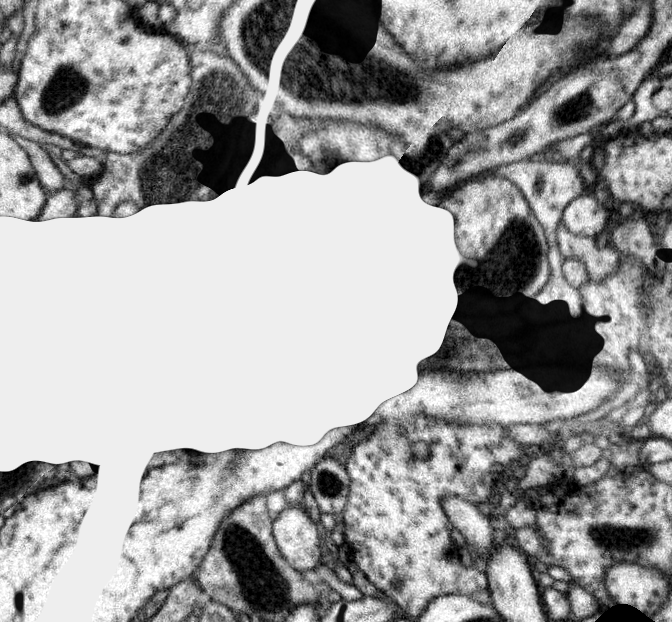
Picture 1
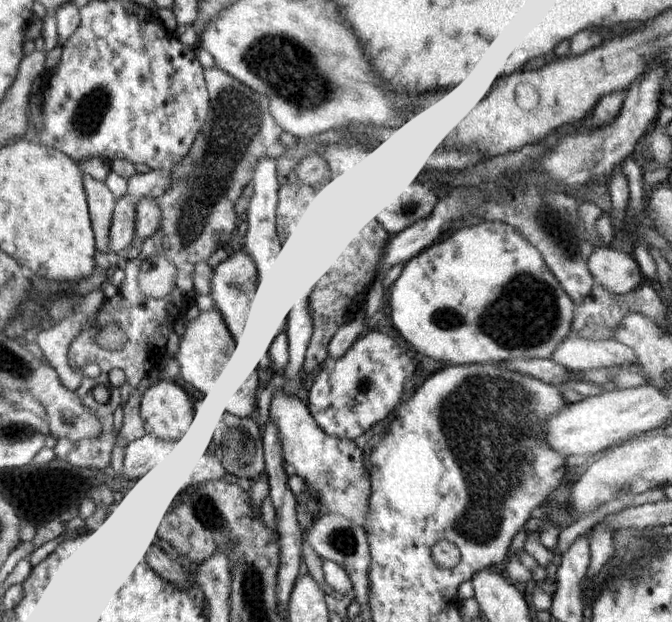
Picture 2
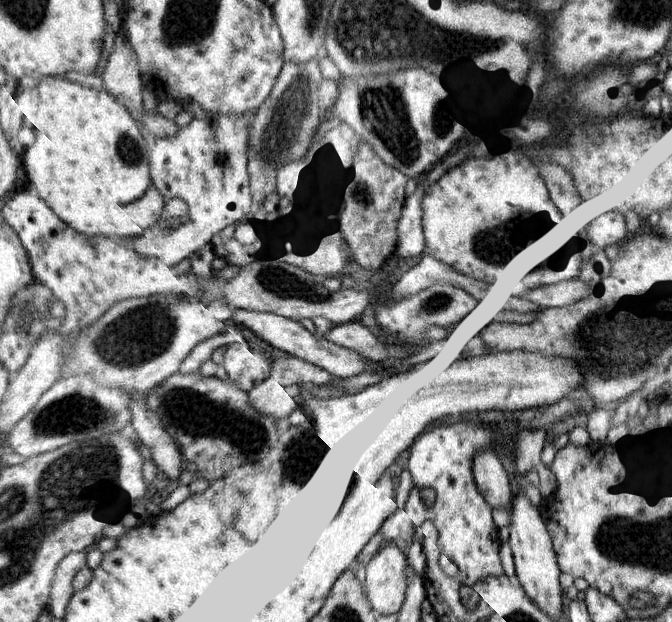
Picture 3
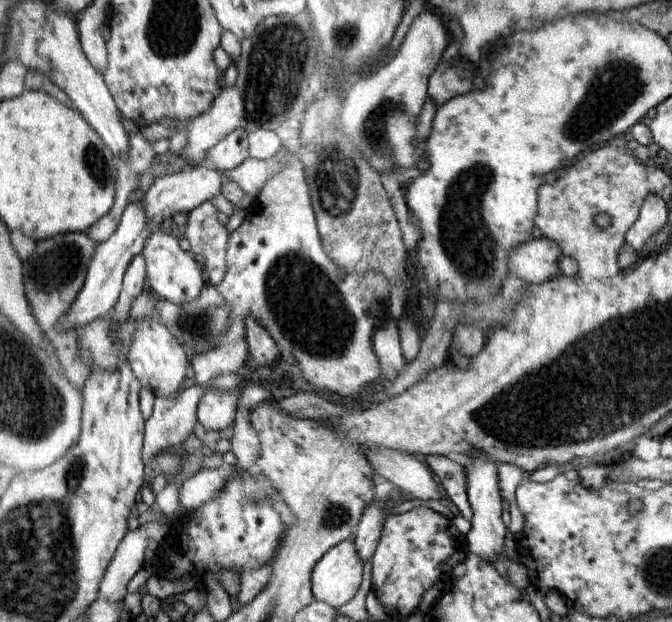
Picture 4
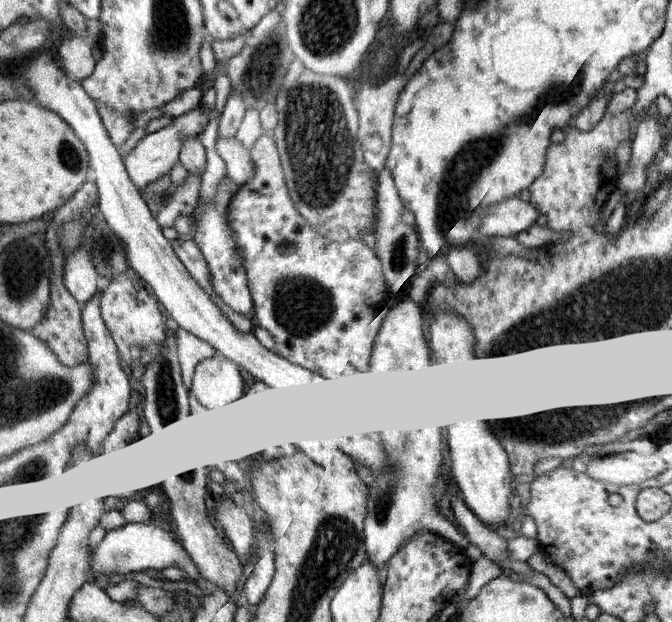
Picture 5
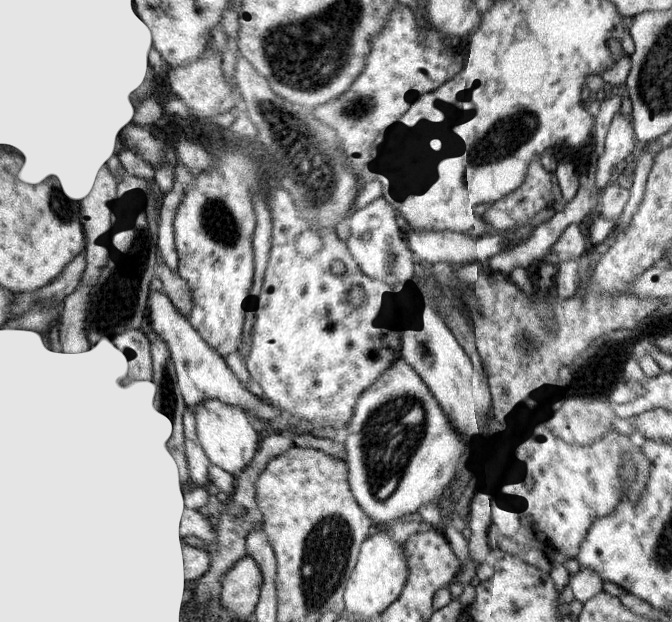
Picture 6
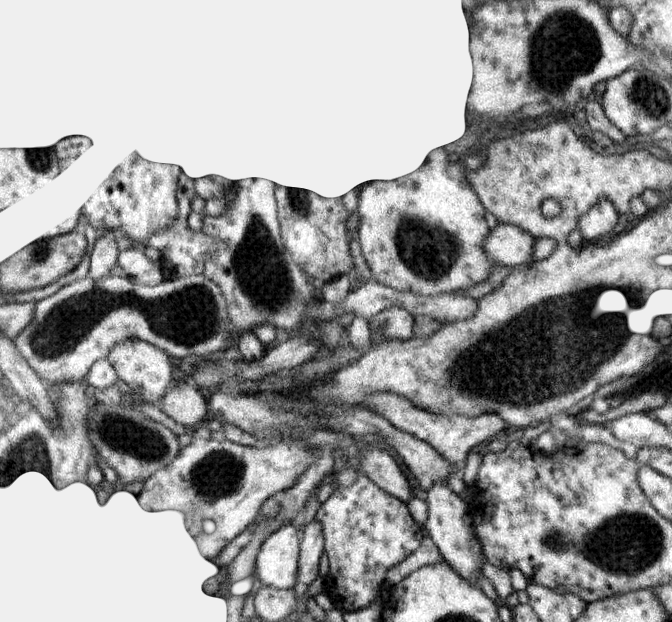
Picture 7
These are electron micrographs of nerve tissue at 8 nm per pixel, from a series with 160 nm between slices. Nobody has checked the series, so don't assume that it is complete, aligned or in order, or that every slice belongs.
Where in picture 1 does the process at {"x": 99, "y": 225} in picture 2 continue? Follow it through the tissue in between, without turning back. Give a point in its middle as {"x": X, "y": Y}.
{"x": 53, "y": 180}

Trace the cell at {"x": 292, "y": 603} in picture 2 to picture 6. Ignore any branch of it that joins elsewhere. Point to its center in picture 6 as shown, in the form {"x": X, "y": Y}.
{"x": 382, "y": 572}

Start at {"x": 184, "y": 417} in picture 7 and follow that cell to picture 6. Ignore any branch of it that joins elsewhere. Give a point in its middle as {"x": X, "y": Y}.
{"x": 226, "y": 435}

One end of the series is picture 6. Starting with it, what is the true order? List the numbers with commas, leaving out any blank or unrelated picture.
6, 5, 4, 7, 3, 1, 2

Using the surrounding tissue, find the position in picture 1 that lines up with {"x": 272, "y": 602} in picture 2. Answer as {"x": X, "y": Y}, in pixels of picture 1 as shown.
{"x": 251, "y": 534}

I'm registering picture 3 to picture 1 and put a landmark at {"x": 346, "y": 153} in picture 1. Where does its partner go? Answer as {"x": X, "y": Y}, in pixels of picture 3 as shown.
{"x": 391, "y": 118}

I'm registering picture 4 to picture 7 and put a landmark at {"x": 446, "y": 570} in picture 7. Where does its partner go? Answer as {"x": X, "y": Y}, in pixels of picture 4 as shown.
{"x": 487, "y": 591}

